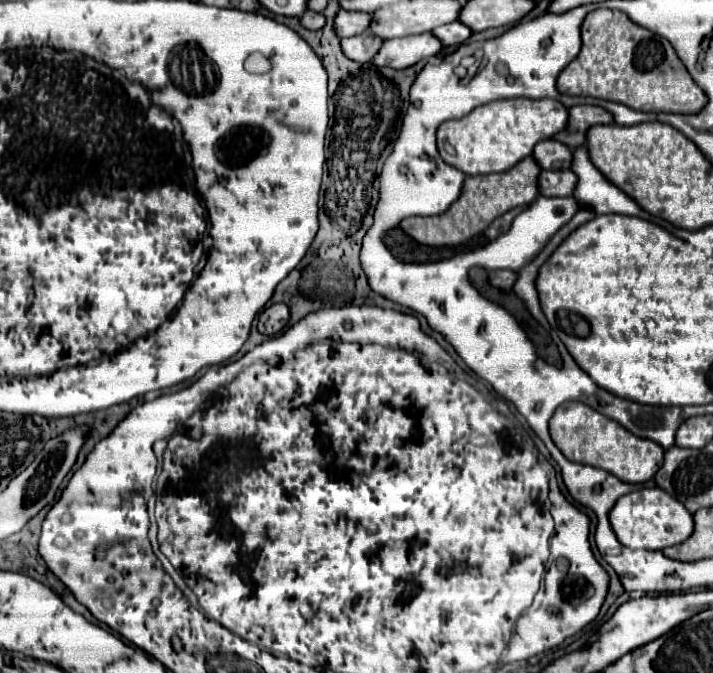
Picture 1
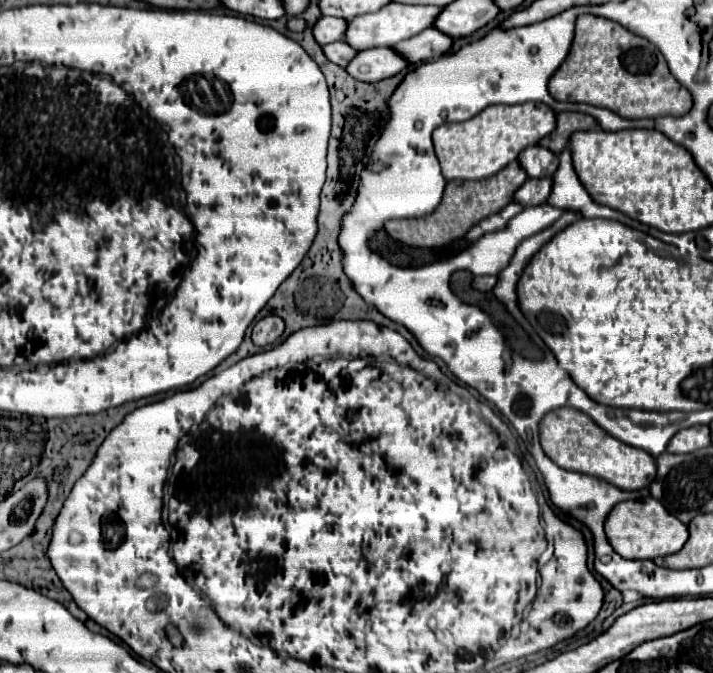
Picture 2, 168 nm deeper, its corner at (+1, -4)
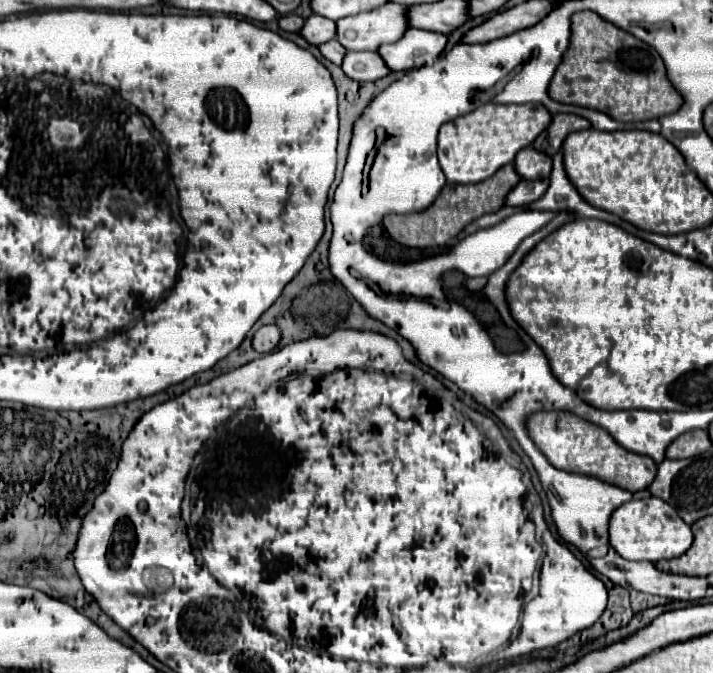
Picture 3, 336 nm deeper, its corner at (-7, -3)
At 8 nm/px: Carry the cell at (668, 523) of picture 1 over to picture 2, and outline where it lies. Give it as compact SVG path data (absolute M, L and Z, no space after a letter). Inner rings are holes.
M643 497L643 499L629 499L617 503L607 521L605 533L613 549L625 559L655 559L677 553L689 539L687 525L673 517L657 499Z

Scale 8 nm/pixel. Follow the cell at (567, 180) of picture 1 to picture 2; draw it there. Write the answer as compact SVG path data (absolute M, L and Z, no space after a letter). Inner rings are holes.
M541 177L541 179L527 179L519 191L515 193L515 201L521 205L543 205L547 203L549 195L553 189L553 179L551 177Z

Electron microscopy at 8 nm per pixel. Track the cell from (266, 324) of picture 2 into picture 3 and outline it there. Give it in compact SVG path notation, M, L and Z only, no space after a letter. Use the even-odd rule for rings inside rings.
M267 324L267 326L263 326L263 328L259 328L255 332L255 336L253 336L253 350L261 352L261 354L267 354L267 352L277 348L279 340L281 340L281 332L273 324Z

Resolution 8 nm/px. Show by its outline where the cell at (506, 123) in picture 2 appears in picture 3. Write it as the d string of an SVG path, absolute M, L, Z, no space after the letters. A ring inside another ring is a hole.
M483 104L469 114L445 122L439 130L437 156L447 182L477 184L493 176L501 166L509 164L521 148L529 146L545 130L549 120L551 114L543 104Z

